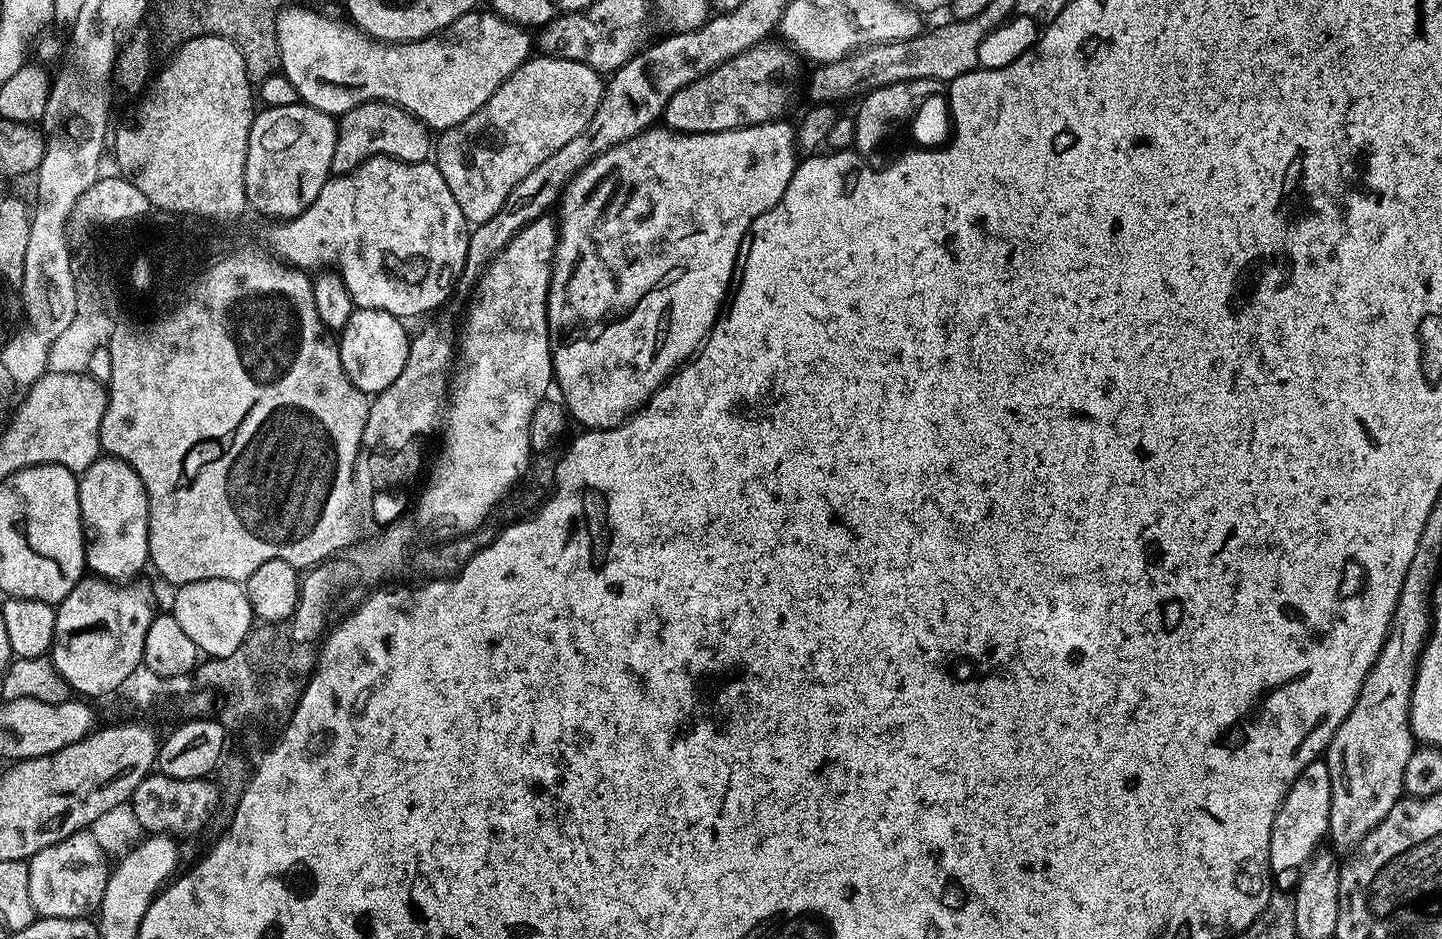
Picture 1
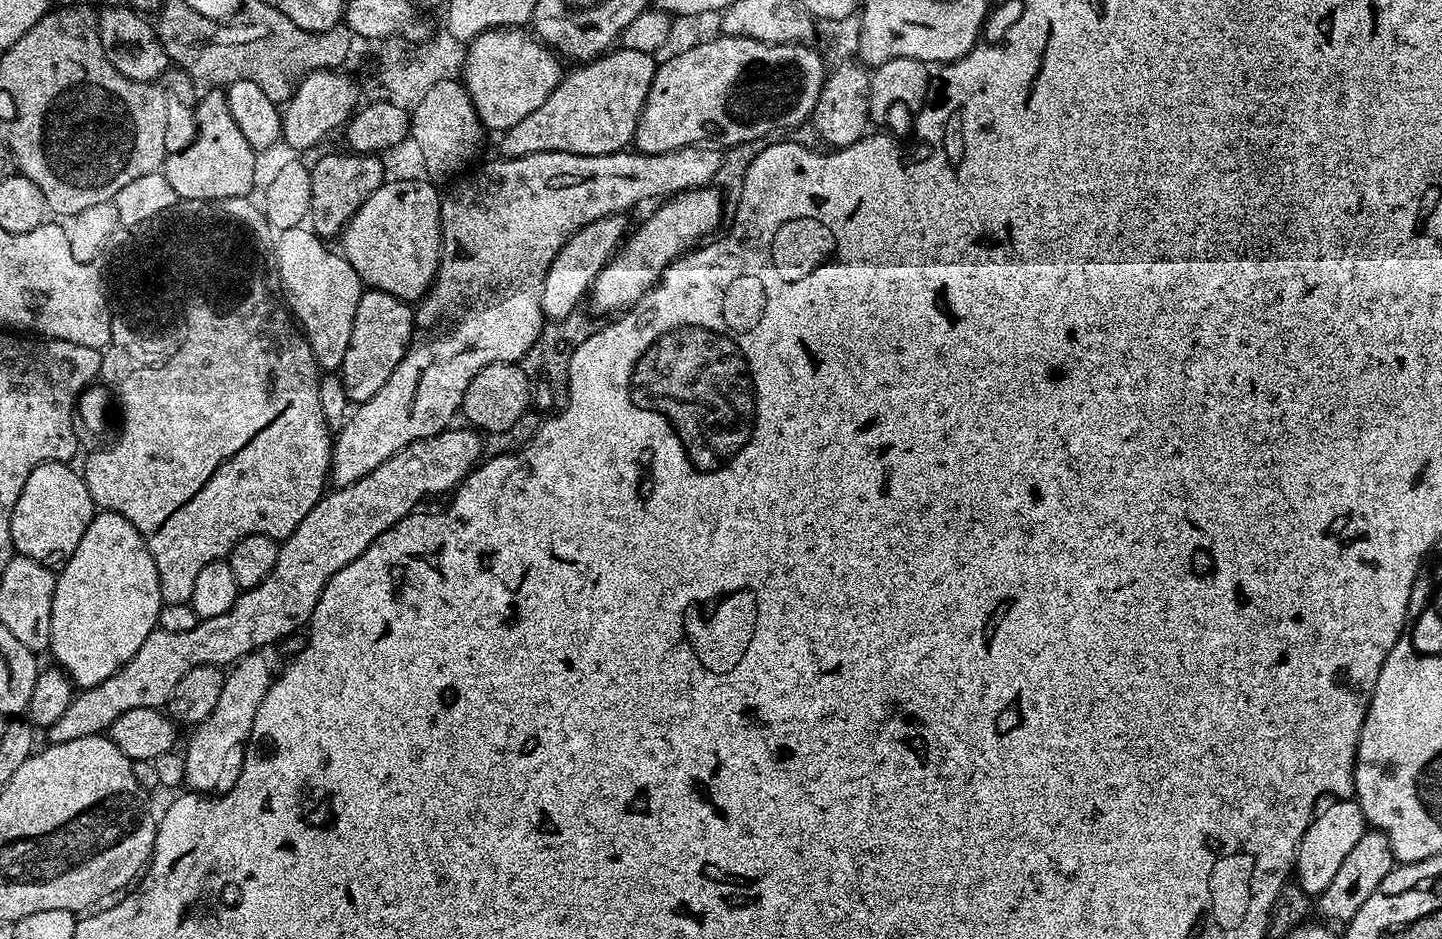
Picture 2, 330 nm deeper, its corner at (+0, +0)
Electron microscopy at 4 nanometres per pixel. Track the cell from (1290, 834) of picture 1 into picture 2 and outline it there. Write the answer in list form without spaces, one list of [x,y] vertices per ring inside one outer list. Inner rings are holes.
[[[1336,798],[1331,802],[1333,804],[1326,805],[1327,803],[1325,803],[1313,815],[1306,834],[1296,851],[1295,879],[1312,898],[1319,897],[1320,893],[1326,890],[1326,886],[1330,886],[1330,881],[1333,880],[1334,874],[1338,874],[1342,862],[1346,859],[1346,854],[1350,854],[1350,850],[1354,850],[1358,838],[1362,838],[1362,834],[1366,831],[1364,811],[1360,809],[1359,800]]]

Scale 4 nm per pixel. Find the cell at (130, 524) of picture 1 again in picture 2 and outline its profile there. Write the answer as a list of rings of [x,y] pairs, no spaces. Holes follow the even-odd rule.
[[[97,511],[86,526],[86,534],[82,534],[82,542],[78,542],[78,550],[70,554],[56,577],[50,656],[77,689],[96,687],[138,654],[138,646],[158,627],[161,607],[158,570],[144,539],[122,514]]]

